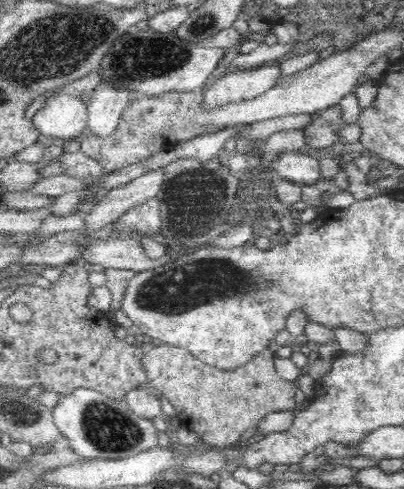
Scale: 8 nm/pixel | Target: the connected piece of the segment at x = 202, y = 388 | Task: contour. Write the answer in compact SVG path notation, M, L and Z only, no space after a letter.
M160 344L148 346L140 359L140 368L144 370L146 385L162 393L170 405L175 409L175 415L182 426L195 431L204 443L228 446L238 442L244 431L258 426L259 423L272 412L295 411L299 406L294 401L296 382L282 379L275 370L277 355L271 350L261 349L244 365L233 370L221 370L200 361L191 351L179 346Z

